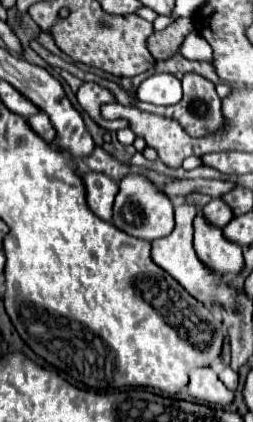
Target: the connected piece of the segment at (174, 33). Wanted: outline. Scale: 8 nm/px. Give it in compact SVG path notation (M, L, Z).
M190 17L176 19L176 23L170 23L170 27L166 27L164 31L152 33L148 37L148 51L152 53L152 57L156 61L168 59L168 57L172 57L180 49L182 41L192 31L194 31L194 23L192 23Z

